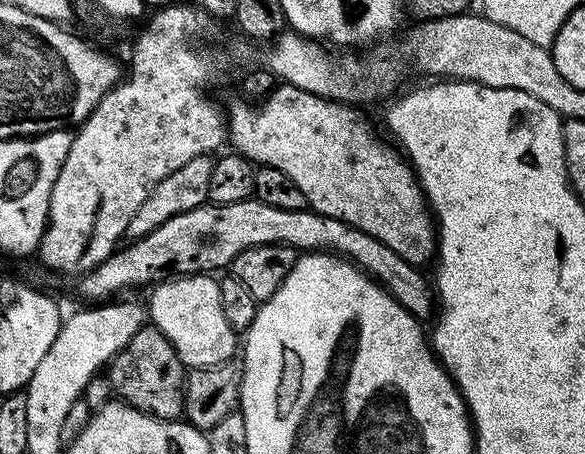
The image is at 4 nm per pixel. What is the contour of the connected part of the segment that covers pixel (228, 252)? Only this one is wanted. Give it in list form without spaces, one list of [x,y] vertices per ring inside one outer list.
[[[253,198],[231,204],[207,202],[196,210],[188,210],[188,214],[176,214],[176,218],[168,218],[168,222],[164,222],[164,226],[156,226],[152,234],[127,243],[127,248],[119,247],[104,262],[81,273],[77,281],[78,292],[86,302],[98,302],[103,298],[113,297],[110,296],[113,292],[122,292],[125,288],[142,288],[145,284],[153,286],[176,276],[214,274],[217,273],[217,268],[229,269],[234,259],[244,250],[265,244],[287,244],[302,254],[337,254],[371,276],[418,321],[429,321],[435,315],[436,292],[427,273],[425,276],[421,267],[400,258],[396,250],[388,250],[388,246],[372,238],[372,234],[364,234],[364,230],[356,230],[356,226],[345,224],[336,218],[321,216],[306,208],[280,210]]]

